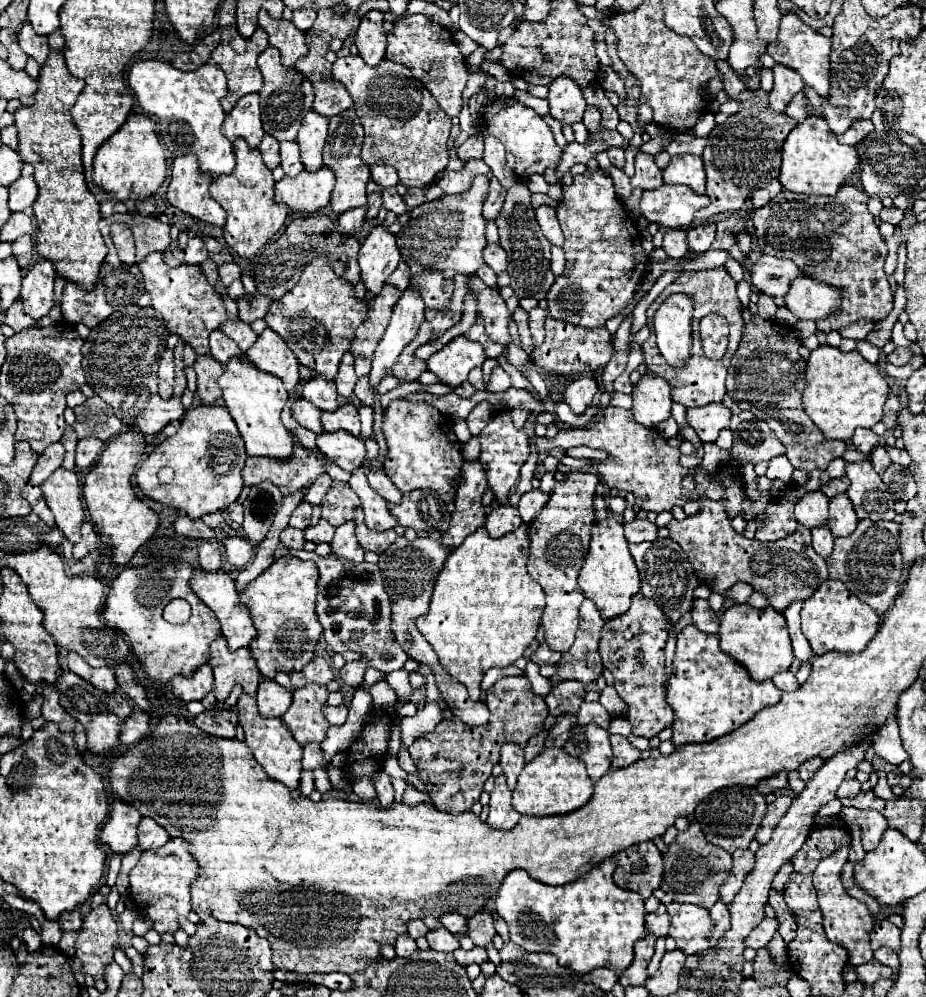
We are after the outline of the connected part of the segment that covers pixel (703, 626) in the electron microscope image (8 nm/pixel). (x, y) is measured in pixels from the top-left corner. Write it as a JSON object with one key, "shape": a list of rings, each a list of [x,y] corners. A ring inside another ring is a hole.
{"shape":[[[696,599],[696,601],[694,601],[694,607],[692,607],[692,617],[694,617],[694,625],[696,625],[700,631],[710,633],[710,635],[716,635],[716,633],[718,633],[720,615],[710,609],[708,601]]]}

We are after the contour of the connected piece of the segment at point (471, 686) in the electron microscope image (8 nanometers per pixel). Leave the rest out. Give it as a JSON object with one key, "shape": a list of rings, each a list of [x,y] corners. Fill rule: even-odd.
{"shape":[[[526,525],[524,529],[516,529],[514,533],[506,533],[498,539],[492,539],[484,527],[468,535],[458,549],[448,553],[446,563],[432,591],[430,611],[416,621],[416,629],[432,645],[442,667],[462,685],[466,685],[470,697],[480,697],[480,683],[490,667],[514,665],[514,661],[522,657],[524,649],[536,637],[536,629],[540,625],[546,601],[544,591],[536,581],[532,581],[532,577],[526,571],[528,545],[530,541]]]}

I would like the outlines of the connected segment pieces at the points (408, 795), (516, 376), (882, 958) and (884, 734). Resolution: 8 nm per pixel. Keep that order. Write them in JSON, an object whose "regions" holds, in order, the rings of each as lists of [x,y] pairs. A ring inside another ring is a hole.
{"regions":[[[[408,787],[406,793],[404,793],[404,799],[402,799],[404,805],[418,805],[418,803],[426,803],[426,805],[432,805],[432,799],[426,795],[426,793],[420,793],[418,789],[412,789]]],[[[502,355],[498,361],[500,361],[500,365],[510,373],[510,377],[512,377],[512,385],[514,385],[516,389],[526,389],[526,391],[530,391],[532,395],[536,395],[536,391],[532,389],[532,385],[528,385],[528,381],[522,377],[522,373],[506,361],[506,355]]],[[[880,947],[880,949],[876,949],[876,951],[874,951],[874,959],[880,961],[882,965],[892,967],[894,971],[898,971],[898,967],[900,967],[900,963],[898,963],[898,955],[896,955],[892,949],[888,949],[888,947]]],[[[888,717],[884,725],[878,727],[874,733],[874,751],[880,759],[892,765],[900,765],[902,761],[908,759],[908,753],[902,747],[902,739],[898,735],[898,721],[896,717]]]]}

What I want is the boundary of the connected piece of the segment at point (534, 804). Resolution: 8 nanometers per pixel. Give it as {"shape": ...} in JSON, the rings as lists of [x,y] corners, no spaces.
{"shape":[[[544,749],[544,753],[540,753],[536,761],[530,761],[520,773],[512,805],[518,813],[532,817],[566,815],[584,807],[590,801],[592,793],[594,793],[594,783],[586,775],[584,763],[580,759],[570,757],[564,749]]]}

